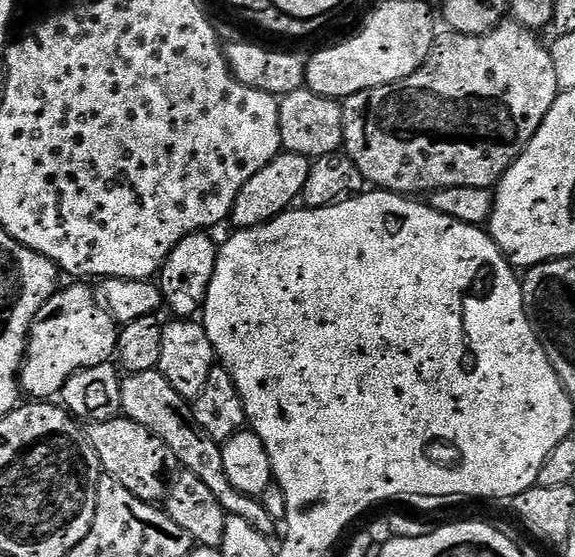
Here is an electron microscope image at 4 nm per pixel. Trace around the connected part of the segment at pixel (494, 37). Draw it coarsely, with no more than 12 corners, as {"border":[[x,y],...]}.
{"border":[[513,19],[342,101],[382,191],[494,189],[559,95]]}

